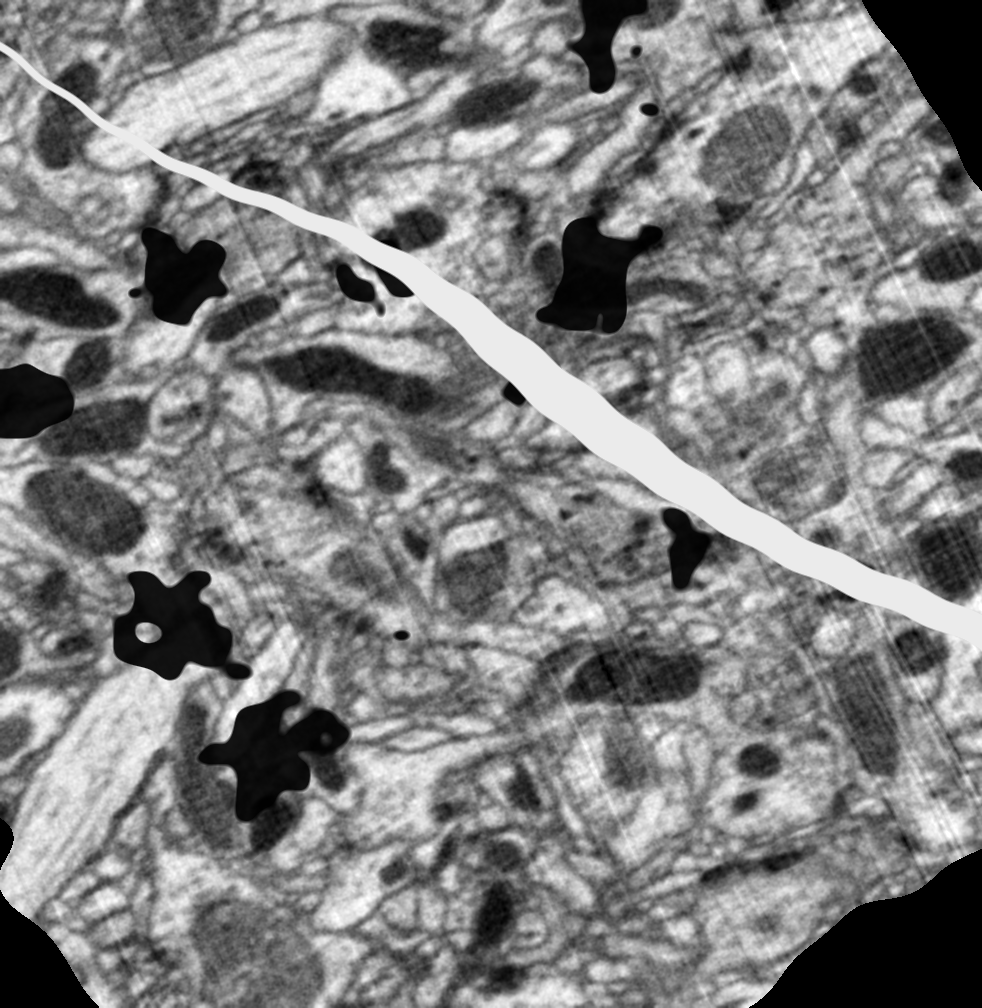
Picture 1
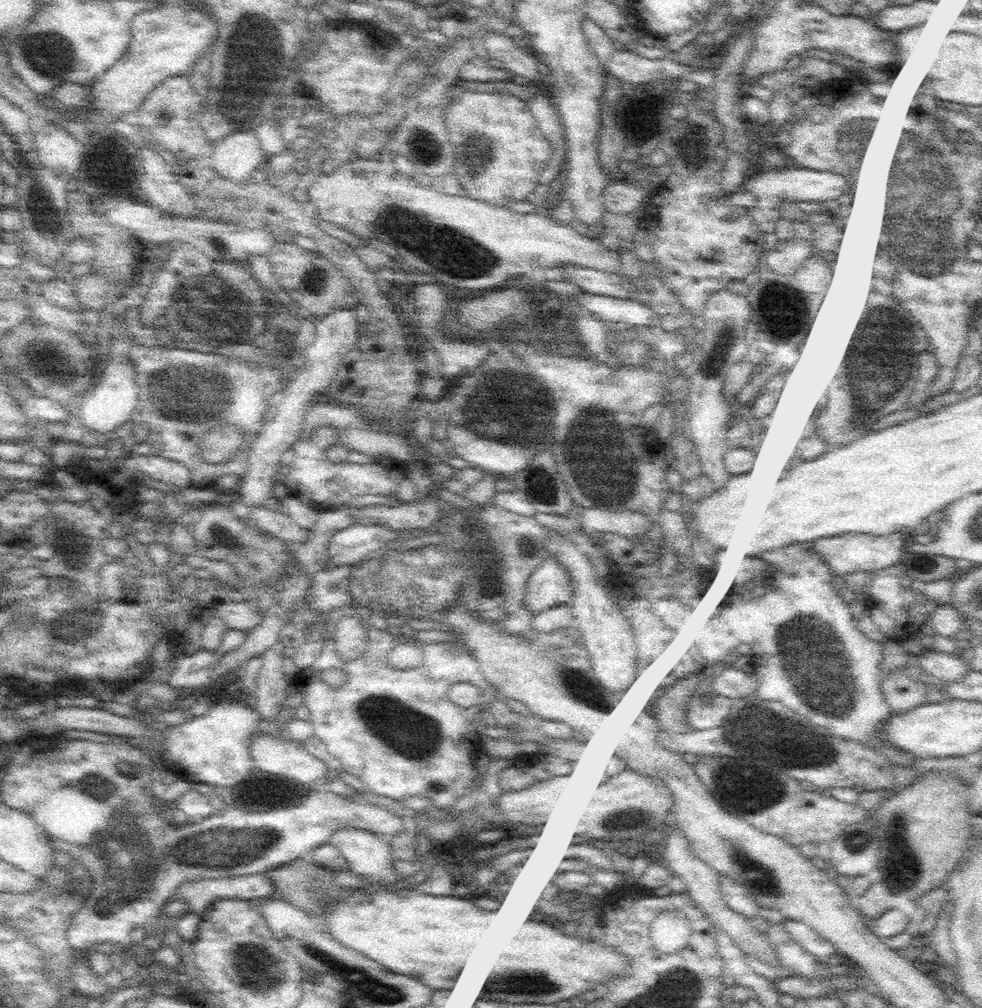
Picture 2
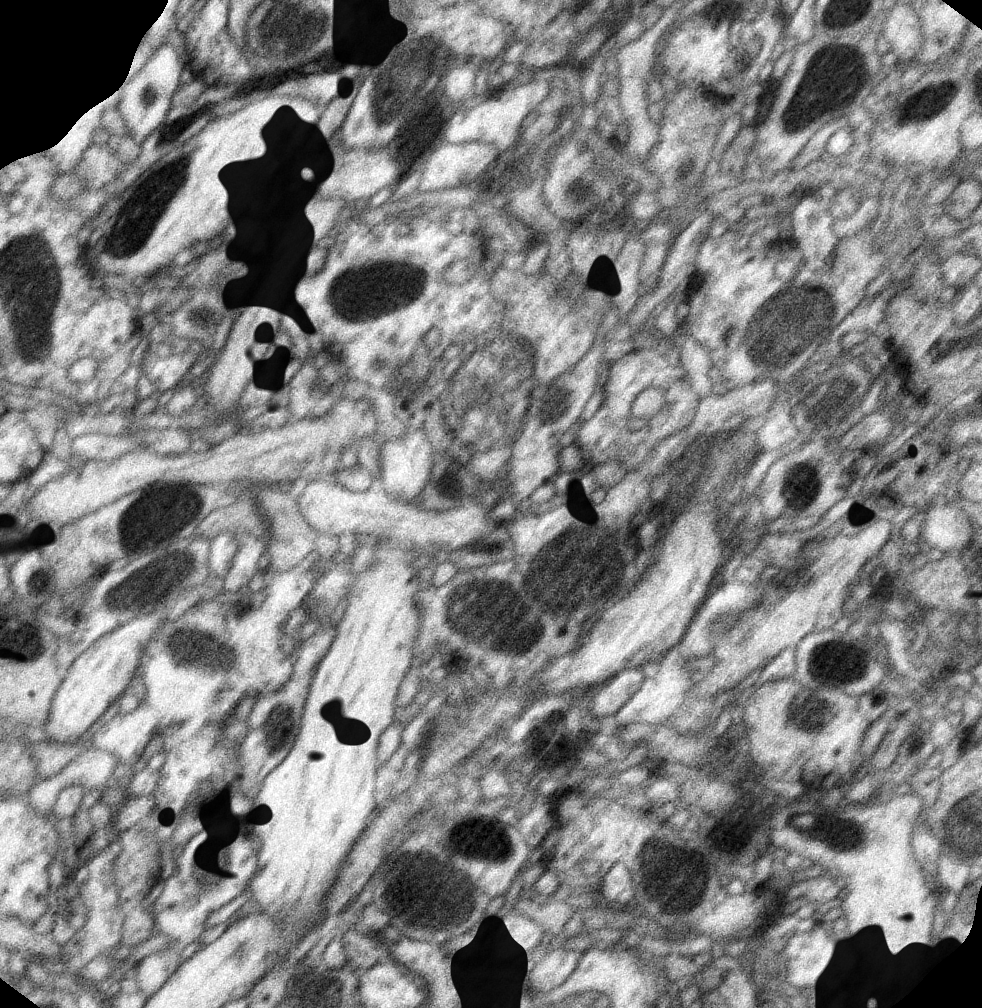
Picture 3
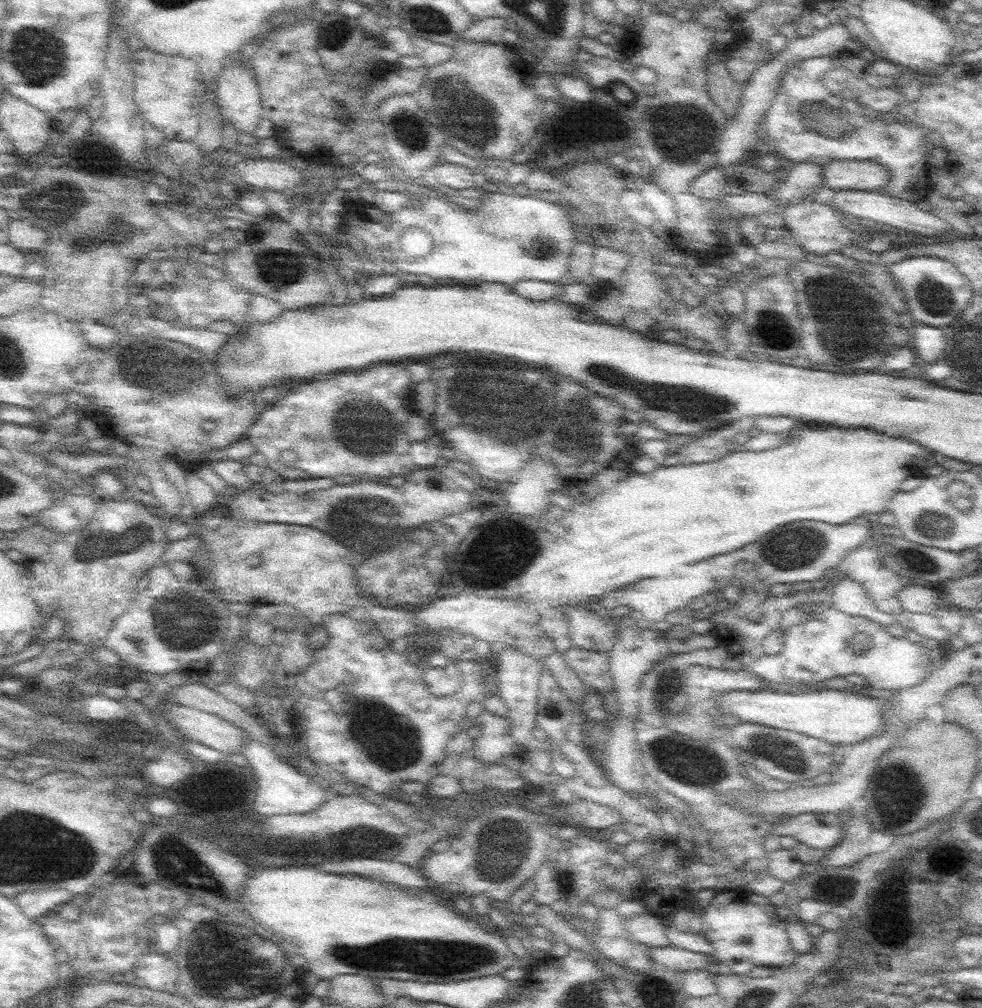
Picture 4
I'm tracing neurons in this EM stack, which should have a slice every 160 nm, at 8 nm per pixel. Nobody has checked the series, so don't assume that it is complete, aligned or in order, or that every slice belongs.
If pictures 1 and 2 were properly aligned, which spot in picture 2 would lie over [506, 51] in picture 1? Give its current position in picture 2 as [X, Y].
[240, 829]

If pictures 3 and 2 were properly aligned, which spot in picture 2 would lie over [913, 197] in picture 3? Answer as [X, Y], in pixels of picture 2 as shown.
[5, 367]

